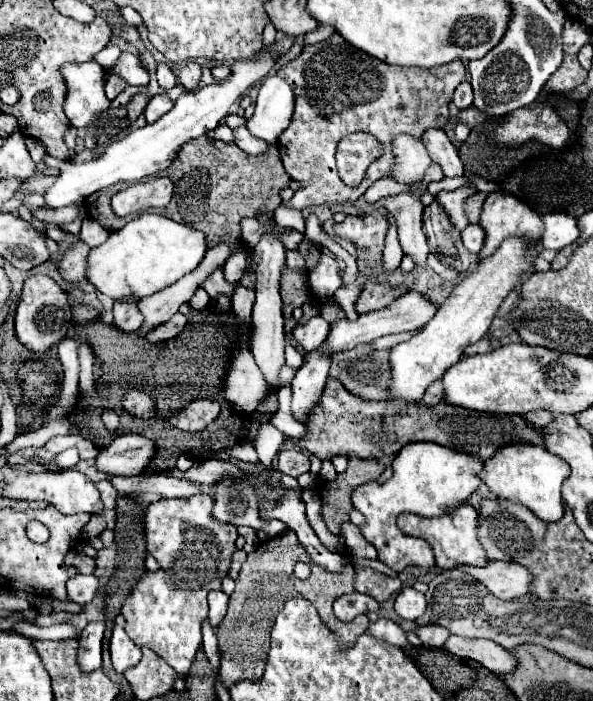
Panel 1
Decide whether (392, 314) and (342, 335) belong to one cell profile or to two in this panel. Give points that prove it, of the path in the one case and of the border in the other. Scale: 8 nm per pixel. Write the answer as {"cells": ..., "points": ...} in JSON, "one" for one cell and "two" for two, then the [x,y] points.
{"cells":"one","points":[[369,327]]}

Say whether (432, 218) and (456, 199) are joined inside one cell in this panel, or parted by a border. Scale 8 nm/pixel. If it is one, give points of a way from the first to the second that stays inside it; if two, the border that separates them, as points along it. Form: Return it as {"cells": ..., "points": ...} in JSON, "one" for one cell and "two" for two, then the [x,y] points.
{"cells":"two","points":[[436,198],[443,206],[443,209],[449,214],[451,223],[461,230]]}

